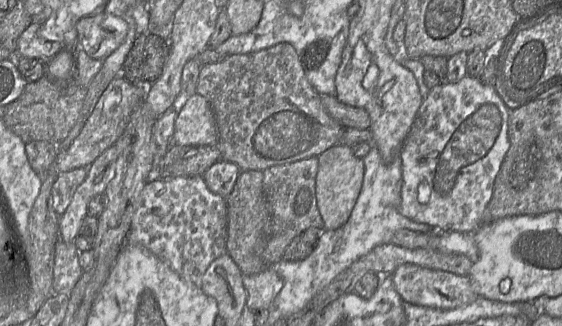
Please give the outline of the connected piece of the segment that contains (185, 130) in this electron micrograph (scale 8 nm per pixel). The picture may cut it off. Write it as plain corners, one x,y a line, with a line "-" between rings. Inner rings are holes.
199,94
189,97
176,117
172,142
180,146
217,146
215,116
206,98

